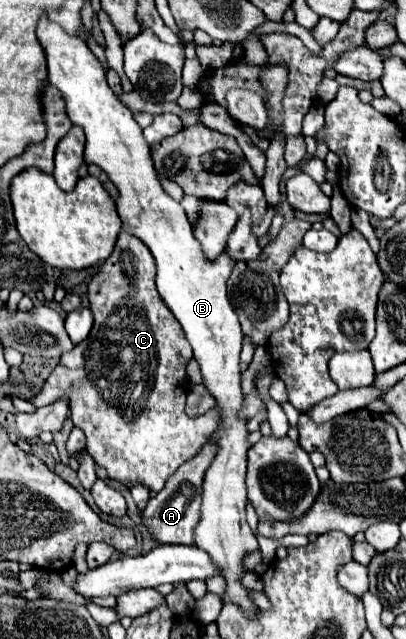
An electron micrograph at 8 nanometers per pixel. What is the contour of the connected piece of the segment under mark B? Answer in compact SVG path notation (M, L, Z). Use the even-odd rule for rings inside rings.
M41 17L37 37L47 55L49 83L63 93L69 119L75 125L81 125L85 131L87 143L83 159L87 165L95 163L109 175L109 179L113 179L113 185L119 191L117 213L123 221L123 229L139 237L149 247L157 265L157 291L175 319L181 323L185 337L191 343L193 359L199 363L203 385L215 399L215 409L221 415L221 425L209 435L209 441L217 445L217 455L203 477L201 511L193 529L193 537L195 545L209 555L211 563L219 569L219 575L227 581L223 603L239 605L243 615L253 619L261 609L253 603L249 589L241 583L245 573L245 555L259 549L257 539L253 537L245 519L245 467L247 451L251 445L247 439L249 419L241 417L241 407L245 401L239 367L243 333L225 291L225 283L235 261L227 255L219 255L217 259L207 259L203 255L201 243L193 235L185 209L163 191L157 179L149 143L145 141L141 127L133 119L131 111L121 105L117 95L107 85L105 71L97 57L89 51L87 43L77 35L67 35L47 17Z

